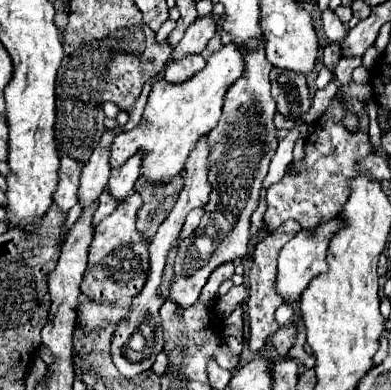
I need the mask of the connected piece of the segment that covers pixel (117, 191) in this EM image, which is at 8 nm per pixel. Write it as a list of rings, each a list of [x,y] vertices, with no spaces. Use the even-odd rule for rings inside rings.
[[[138,153],[130,157],[120,169],[112,169],[108,191],[116,201],[124,201],[134,191],[134,183],[140,175],[140,165],[142,165],[142,155]]]

